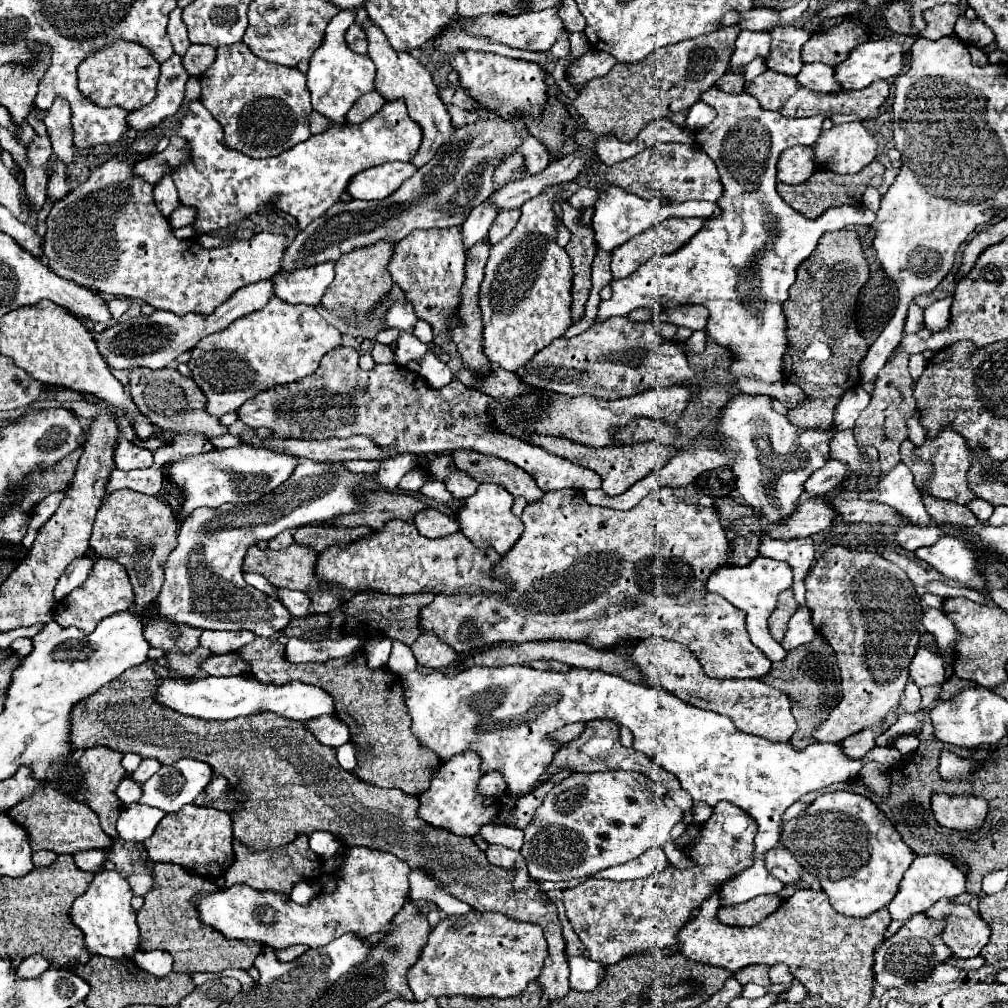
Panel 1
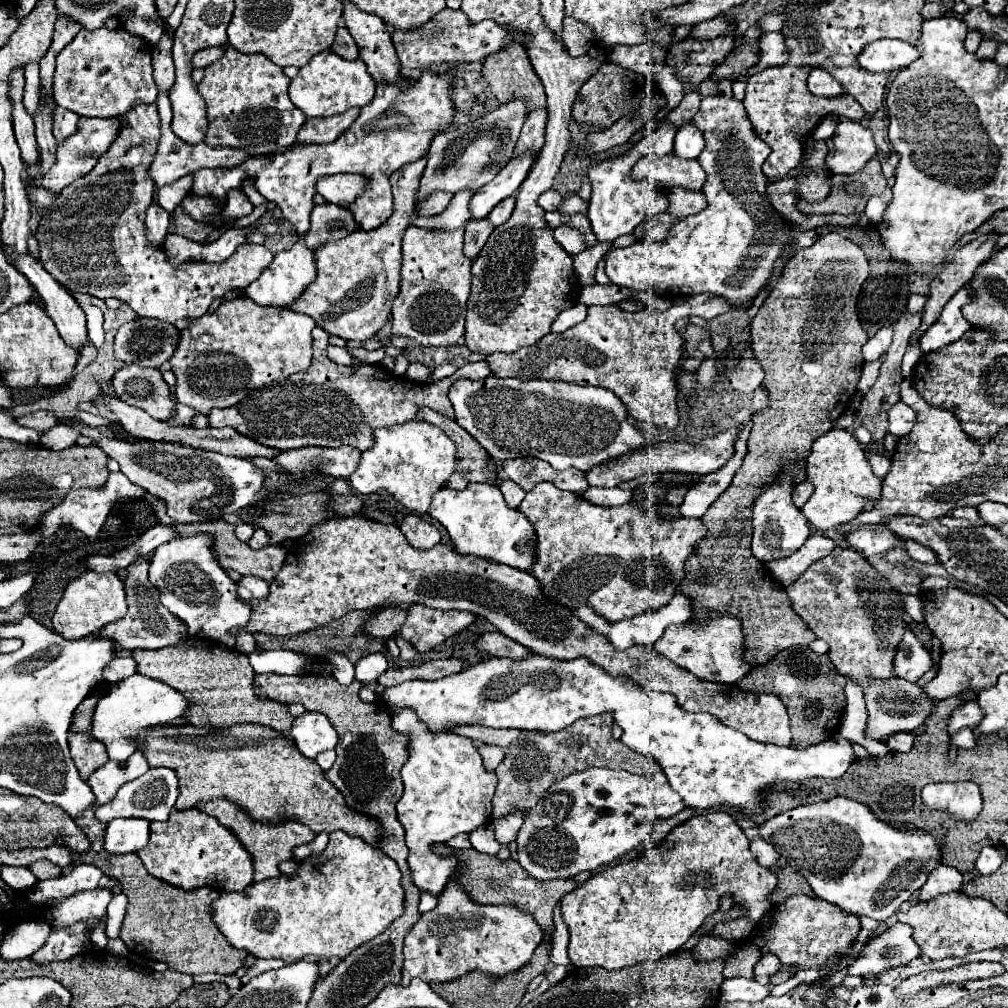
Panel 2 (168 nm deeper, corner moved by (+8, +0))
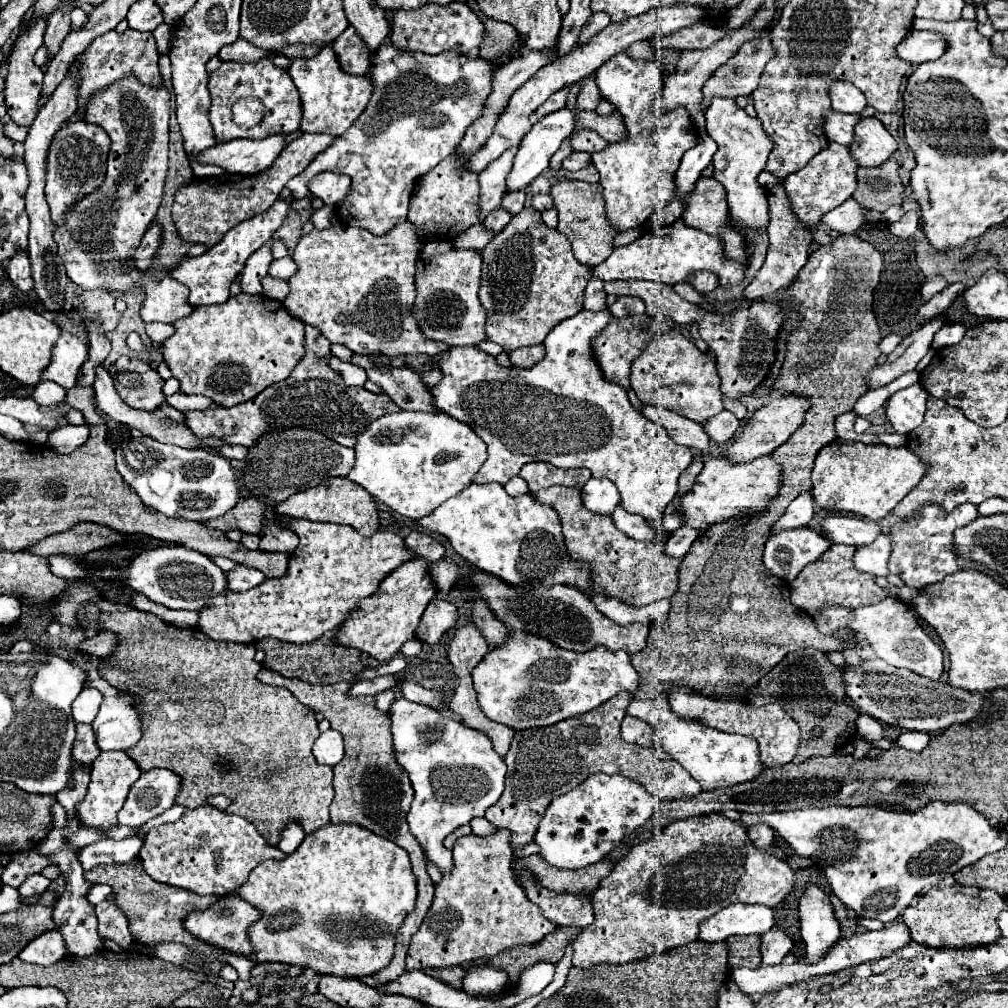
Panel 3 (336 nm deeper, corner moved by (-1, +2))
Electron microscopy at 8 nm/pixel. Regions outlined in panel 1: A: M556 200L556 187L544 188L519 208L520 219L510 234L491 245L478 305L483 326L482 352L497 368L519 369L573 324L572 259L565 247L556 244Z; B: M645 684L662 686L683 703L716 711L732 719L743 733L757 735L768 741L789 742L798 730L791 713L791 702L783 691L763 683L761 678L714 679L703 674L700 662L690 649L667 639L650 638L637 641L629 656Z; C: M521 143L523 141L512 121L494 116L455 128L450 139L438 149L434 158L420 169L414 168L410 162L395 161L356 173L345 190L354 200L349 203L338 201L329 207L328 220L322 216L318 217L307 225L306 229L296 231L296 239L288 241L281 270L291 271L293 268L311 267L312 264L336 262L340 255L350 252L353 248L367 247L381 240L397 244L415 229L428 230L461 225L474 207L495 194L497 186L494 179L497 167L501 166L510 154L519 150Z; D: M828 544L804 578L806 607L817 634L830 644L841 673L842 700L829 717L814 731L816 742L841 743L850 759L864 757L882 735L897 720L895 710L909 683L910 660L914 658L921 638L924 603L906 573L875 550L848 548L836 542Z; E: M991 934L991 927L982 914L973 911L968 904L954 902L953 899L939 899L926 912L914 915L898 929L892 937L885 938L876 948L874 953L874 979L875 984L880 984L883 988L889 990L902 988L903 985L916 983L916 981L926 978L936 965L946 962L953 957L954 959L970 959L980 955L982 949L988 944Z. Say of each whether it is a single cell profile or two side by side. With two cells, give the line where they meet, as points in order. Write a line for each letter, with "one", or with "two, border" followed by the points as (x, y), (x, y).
A: one
B: one
C: two, border (417, 170), (384, 198), (354, 200)
D: two, border (893, 711), (873, 726), (863, 727), (849, 734), (840, 742)
E: two, border (922, 914), (938, 919), (942, 923), (940, 938), (949, 948), (951, 956)

